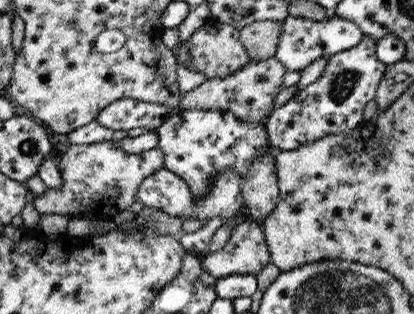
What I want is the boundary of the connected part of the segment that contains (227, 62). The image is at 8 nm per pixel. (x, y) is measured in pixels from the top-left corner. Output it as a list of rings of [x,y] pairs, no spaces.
[[[203,24],[186,40],[191,56],[188,70],[202,72],[205,80],[238,70],[250,59],[238,37],[238,30],[228,24]]]

